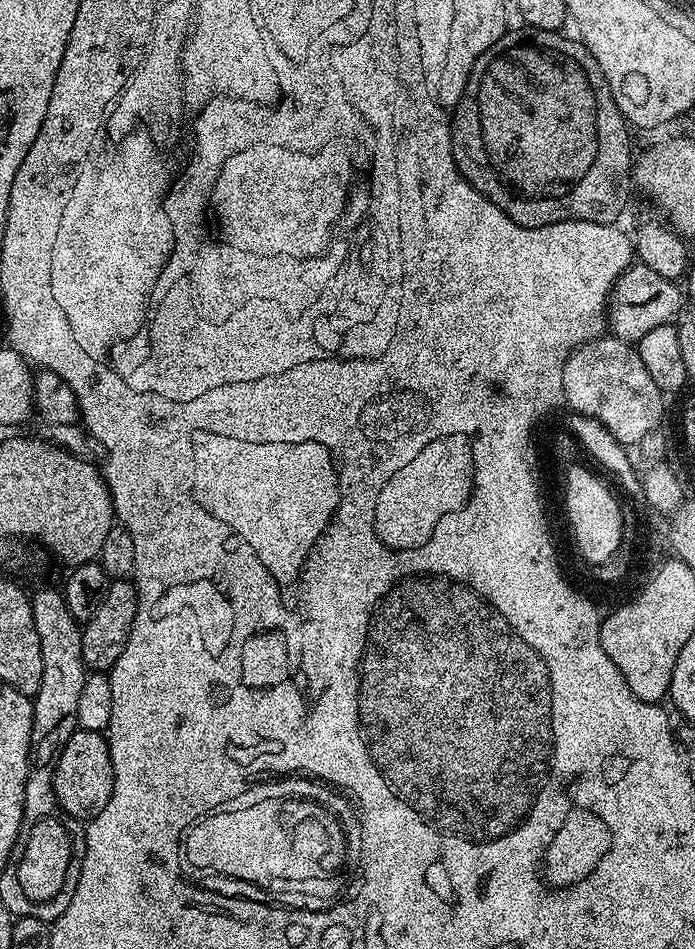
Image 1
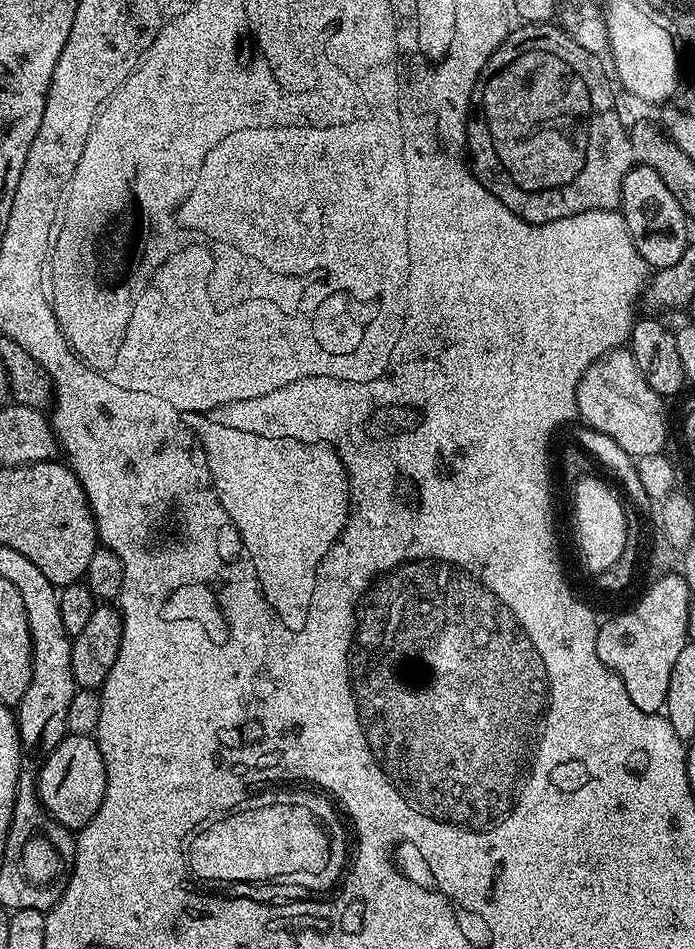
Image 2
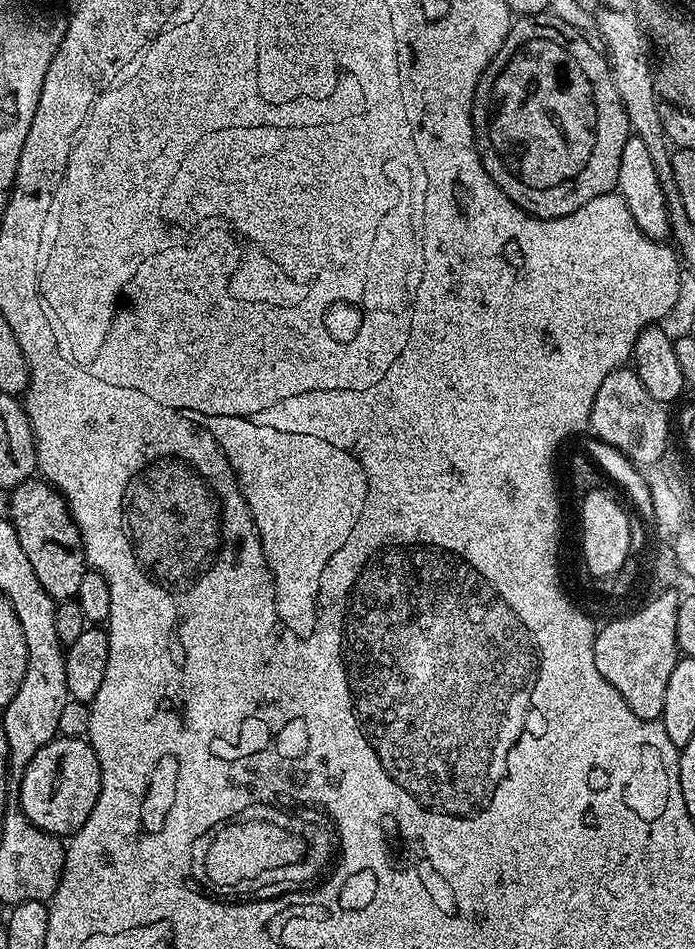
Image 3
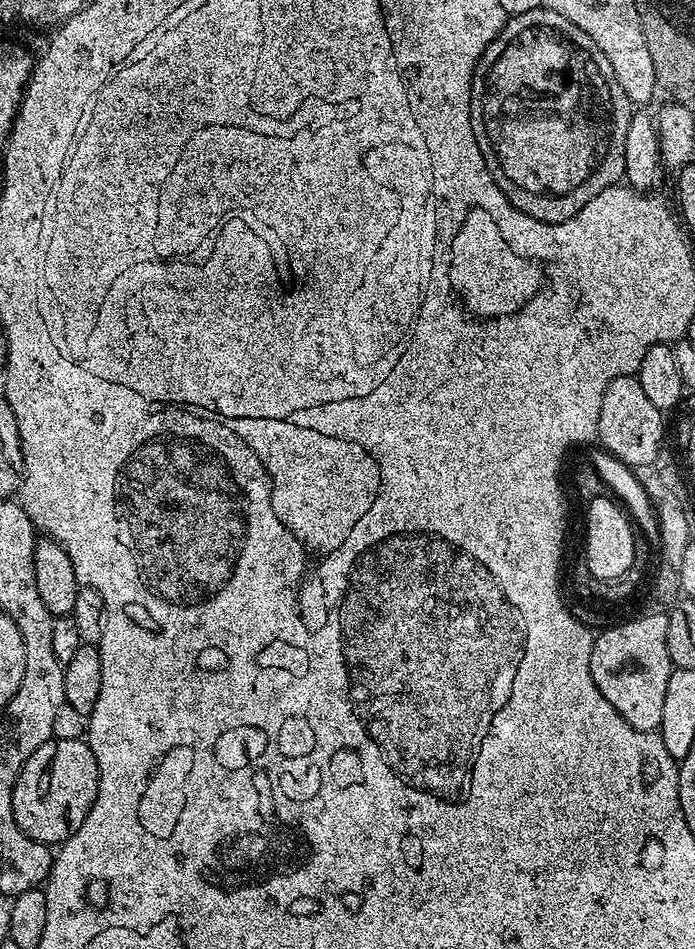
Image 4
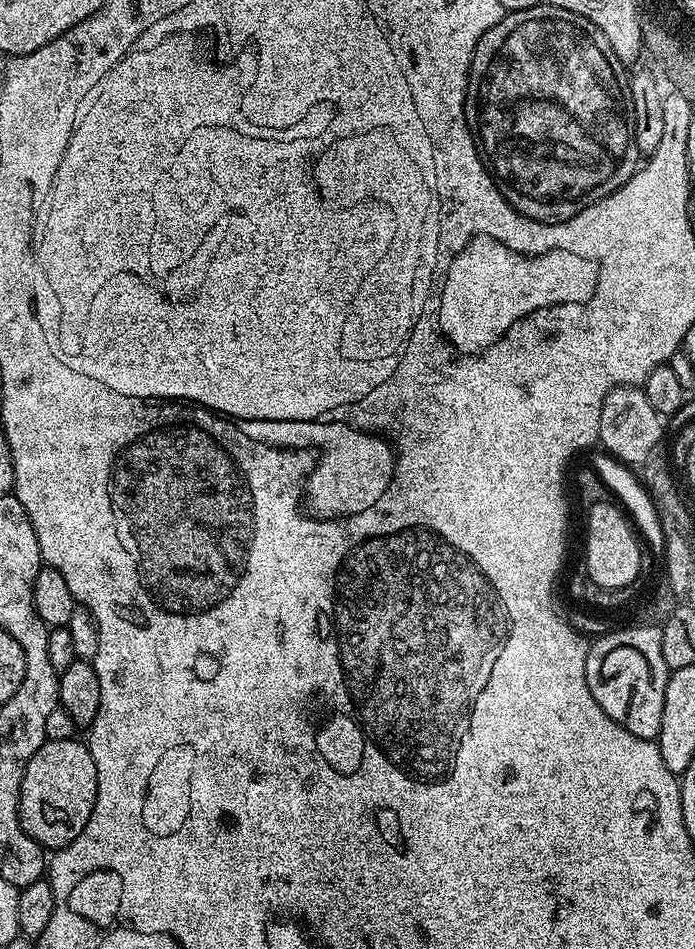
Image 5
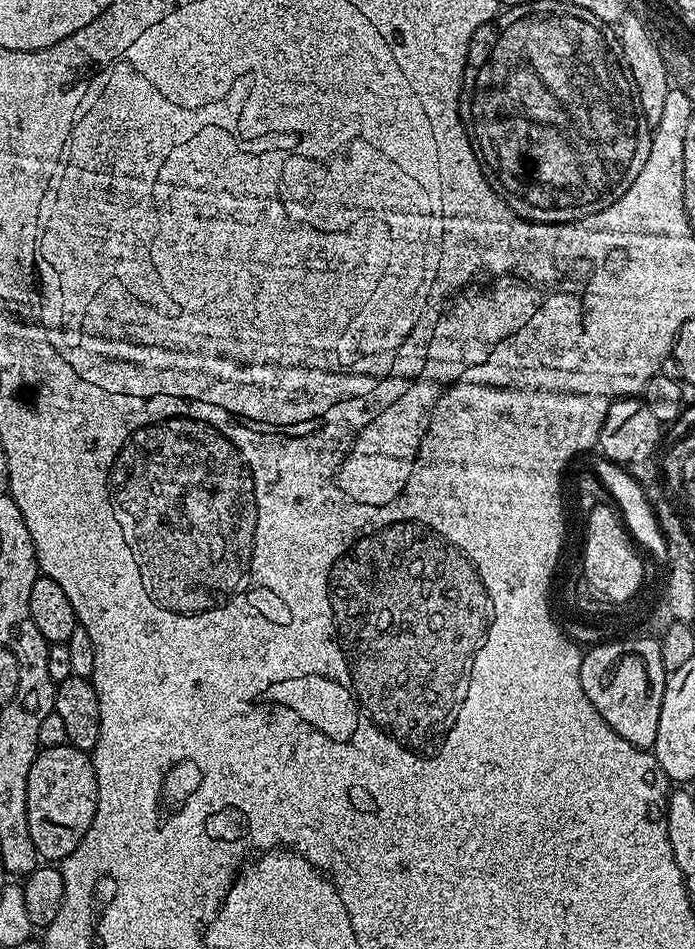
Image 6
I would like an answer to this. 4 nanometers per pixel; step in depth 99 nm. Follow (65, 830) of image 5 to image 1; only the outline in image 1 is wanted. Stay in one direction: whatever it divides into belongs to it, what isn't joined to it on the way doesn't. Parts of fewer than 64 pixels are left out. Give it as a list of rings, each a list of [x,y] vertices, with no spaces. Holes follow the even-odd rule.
[[[76,731],[66,742],[54,768],[56,803],[65,813],[87,822],[98,815],[110,802],[114,790],[114,766],[110,762],[110,750],[104,732]]]

